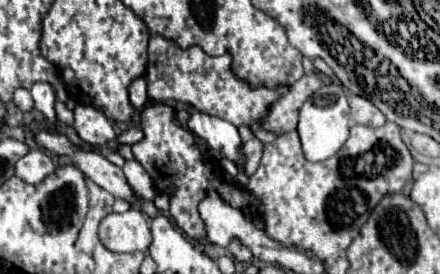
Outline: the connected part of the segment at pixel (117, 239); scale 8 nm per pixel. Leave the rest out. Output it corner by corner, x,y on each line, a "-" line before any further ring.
132,207
126,213
110,213
100,221
100,241
114,253
148,251
152,243
150,227
140,209

